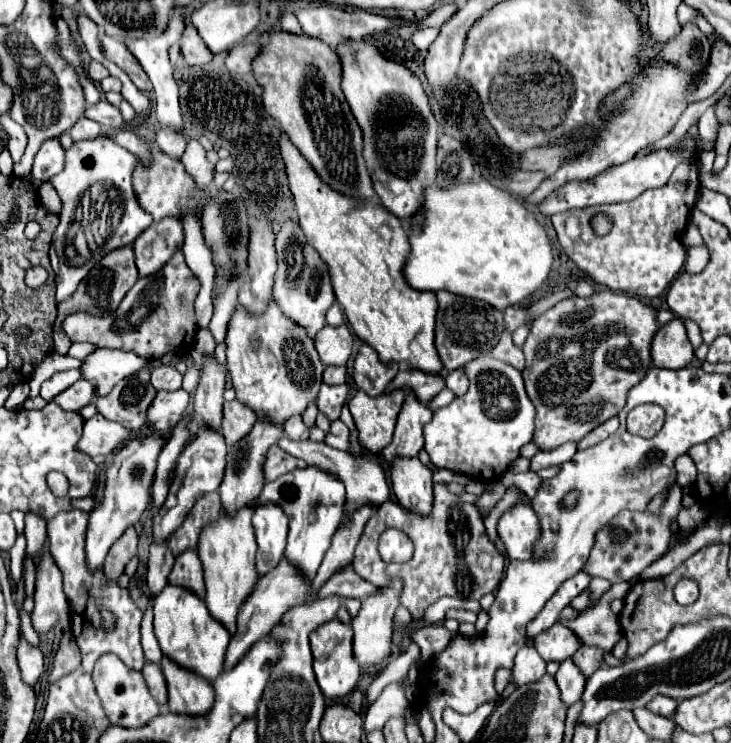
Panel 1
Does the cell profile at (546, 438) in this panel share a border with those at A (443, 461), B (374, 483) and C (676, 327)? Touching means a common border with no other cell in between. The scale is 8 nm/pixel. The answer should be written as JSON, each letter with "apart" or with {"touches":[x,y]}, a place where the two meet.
{"A":{"touches":[531,403]},"B":"apart","C":{"touches":[650,347]}}

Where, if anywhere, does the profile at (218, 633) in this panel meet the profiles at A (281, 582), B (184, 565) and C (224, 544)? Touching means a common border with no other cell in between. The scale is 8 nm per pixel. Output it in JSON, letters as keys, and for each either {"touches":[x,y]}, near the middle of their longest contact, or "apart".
{"A":{"touches":[224,652]},"B":{"touches":[188,588]},"C":{"touches":[216,617]}}

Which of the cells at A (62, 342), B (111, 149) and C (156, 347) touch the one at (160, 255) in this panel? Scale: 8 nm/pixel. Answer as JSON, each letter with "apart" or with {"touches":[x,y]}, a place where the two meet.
{"A":{"touches":[135,262]},"B":{"touches":[142,233]},"C":{"touches":[163,266]}}

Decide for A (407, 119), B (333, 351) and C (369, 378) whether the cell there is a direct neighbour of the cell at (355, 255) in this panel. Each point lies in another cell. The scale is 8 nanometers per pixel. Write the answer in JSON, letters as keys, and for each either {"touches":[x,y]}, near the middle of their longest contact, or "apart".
{"A":{"touches":[390,211]},"B":{"touches":[350,328]},"C":{"touches":[379,354]}}

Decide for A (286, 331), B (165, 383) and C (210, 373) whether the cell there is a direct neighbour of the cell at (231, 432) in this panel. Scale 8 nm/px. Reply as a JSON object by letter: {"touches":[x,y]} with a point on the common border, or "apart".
{"A":{"touches":[247,408]},"B":"apart","C":{"touches":[222,415]}}

